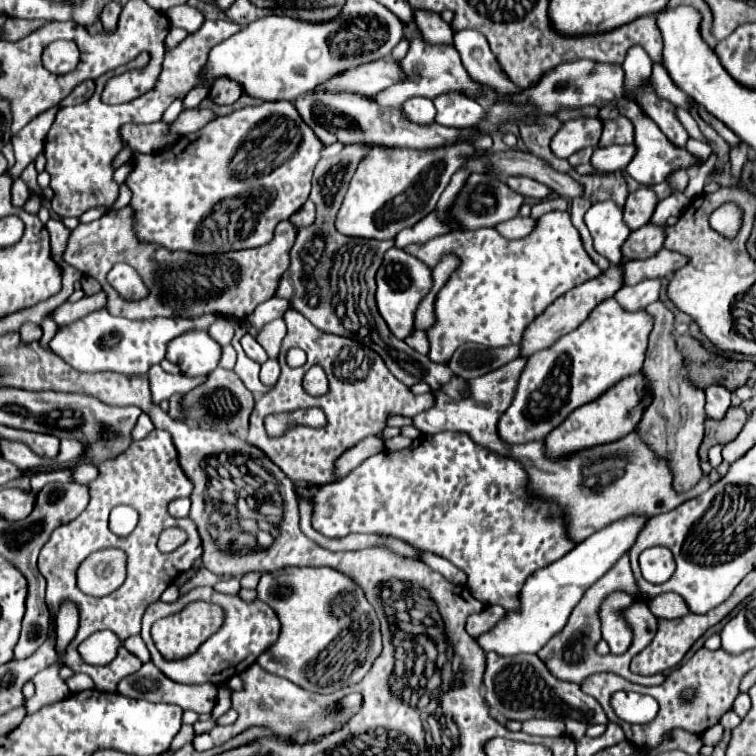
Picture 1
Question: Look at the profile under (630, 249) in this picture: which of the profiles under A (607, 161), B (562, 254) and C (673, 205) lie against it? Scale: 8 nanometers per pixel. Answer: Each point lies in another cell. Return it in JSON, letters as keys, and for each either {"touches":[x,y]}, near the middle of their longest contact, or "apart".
{"A":"apart","B":"apart","C":{"touches":[657,224]}}

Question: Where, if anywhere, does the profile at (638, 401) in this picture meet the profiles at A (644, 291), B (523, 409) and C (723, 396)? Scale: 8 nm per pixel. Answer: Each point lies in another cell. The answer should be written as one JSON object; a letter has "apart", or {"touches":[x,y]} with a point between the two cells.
{"A":"apart","B":{"touches":[592,400]},"C":"apart"}

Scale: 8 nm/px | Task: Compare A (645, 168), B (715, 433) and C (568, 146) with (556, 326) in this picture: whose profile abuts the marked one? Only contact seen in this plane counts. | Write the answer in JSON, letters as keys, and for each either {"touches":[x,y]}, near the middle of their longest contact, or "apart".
{"A":"apart","B":"apart","C":"apart"}

